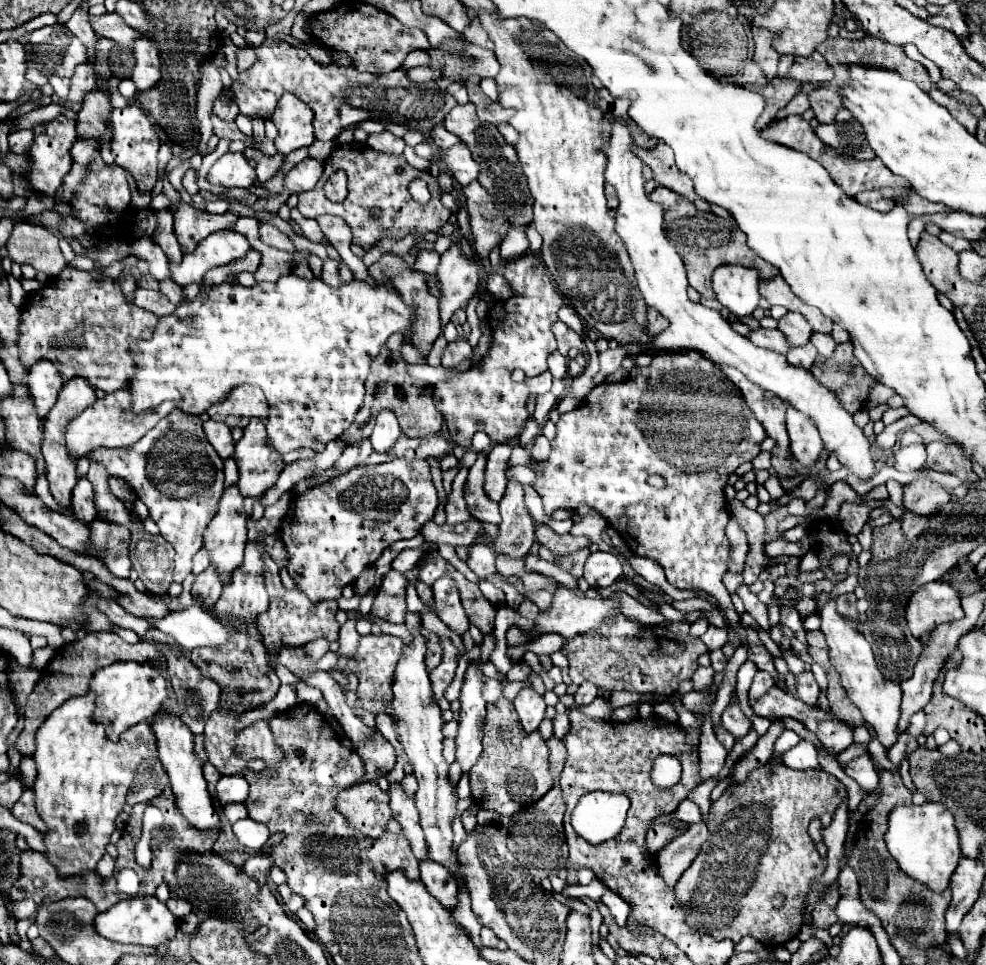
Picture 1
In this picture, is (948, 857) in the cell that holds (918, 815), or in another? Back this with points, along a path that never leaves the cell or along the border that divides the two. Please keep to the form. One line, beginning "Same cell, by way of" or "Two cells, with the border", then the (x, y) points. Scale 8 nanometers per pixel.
Same cell, by way of (922, 842)

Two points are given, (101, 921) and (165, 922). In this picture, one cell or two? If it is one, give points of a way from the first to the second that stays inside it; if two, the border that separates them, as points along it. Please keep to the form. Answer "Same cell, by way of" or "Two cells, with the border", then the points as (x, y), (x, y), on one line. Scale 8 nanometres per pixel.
Same cell, by way of (164, 923)

